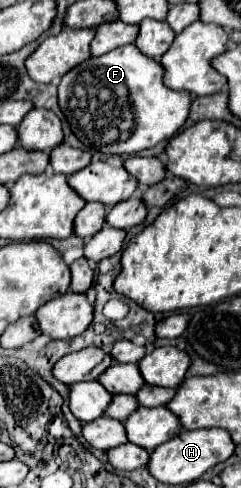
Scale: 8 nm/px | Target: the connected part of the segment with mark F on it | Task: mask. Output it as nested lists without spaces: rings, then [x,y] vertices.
[[[135,44],[121,46],[65,74],[59,84],[59,106],[73,134],[87,148],[105,154],[135,154],[169,140],[189,118],[191,94],[167,88],[163,76],[165,68],[141,54]]]

